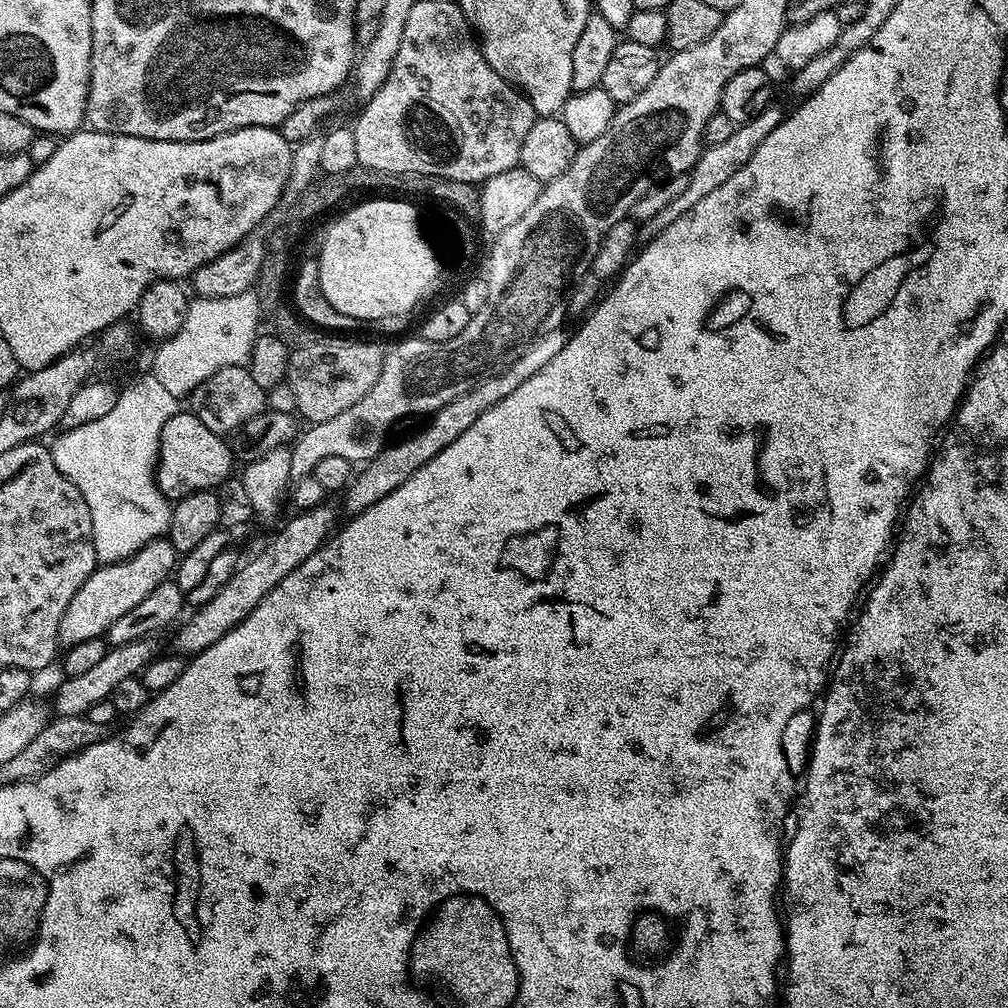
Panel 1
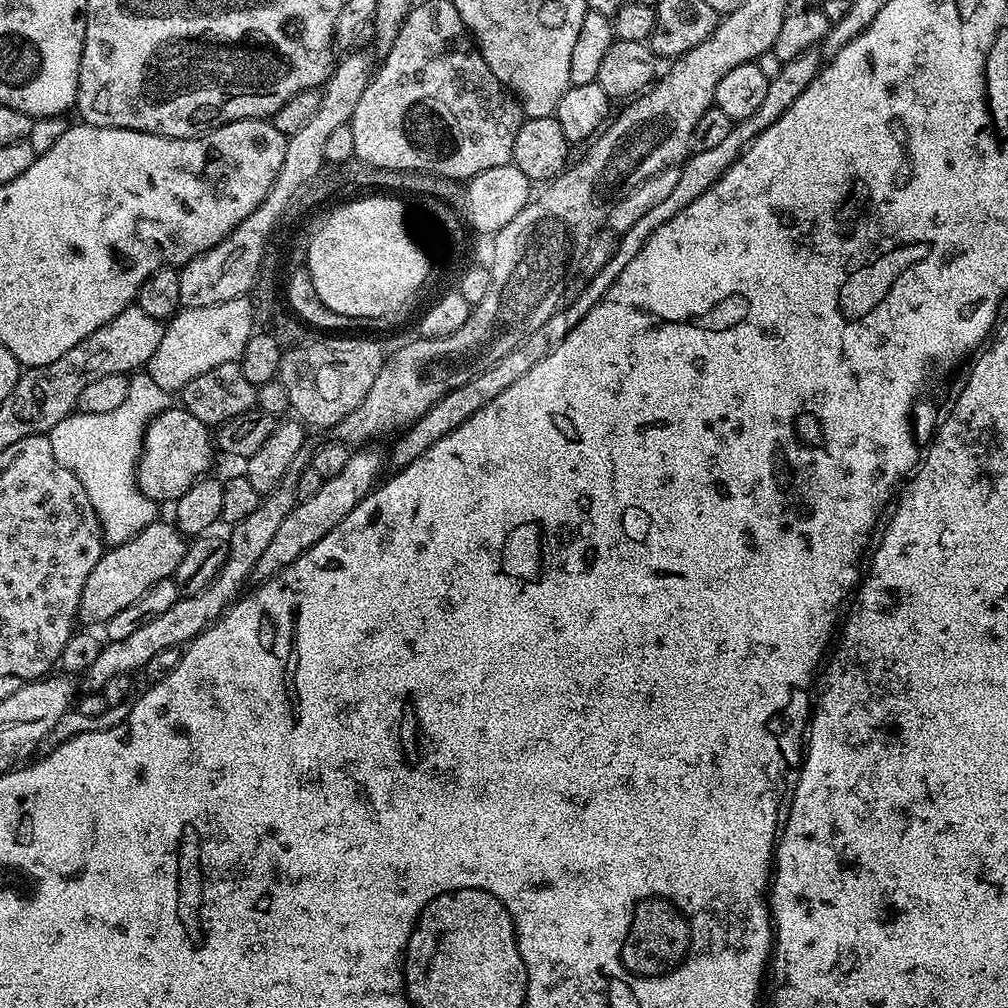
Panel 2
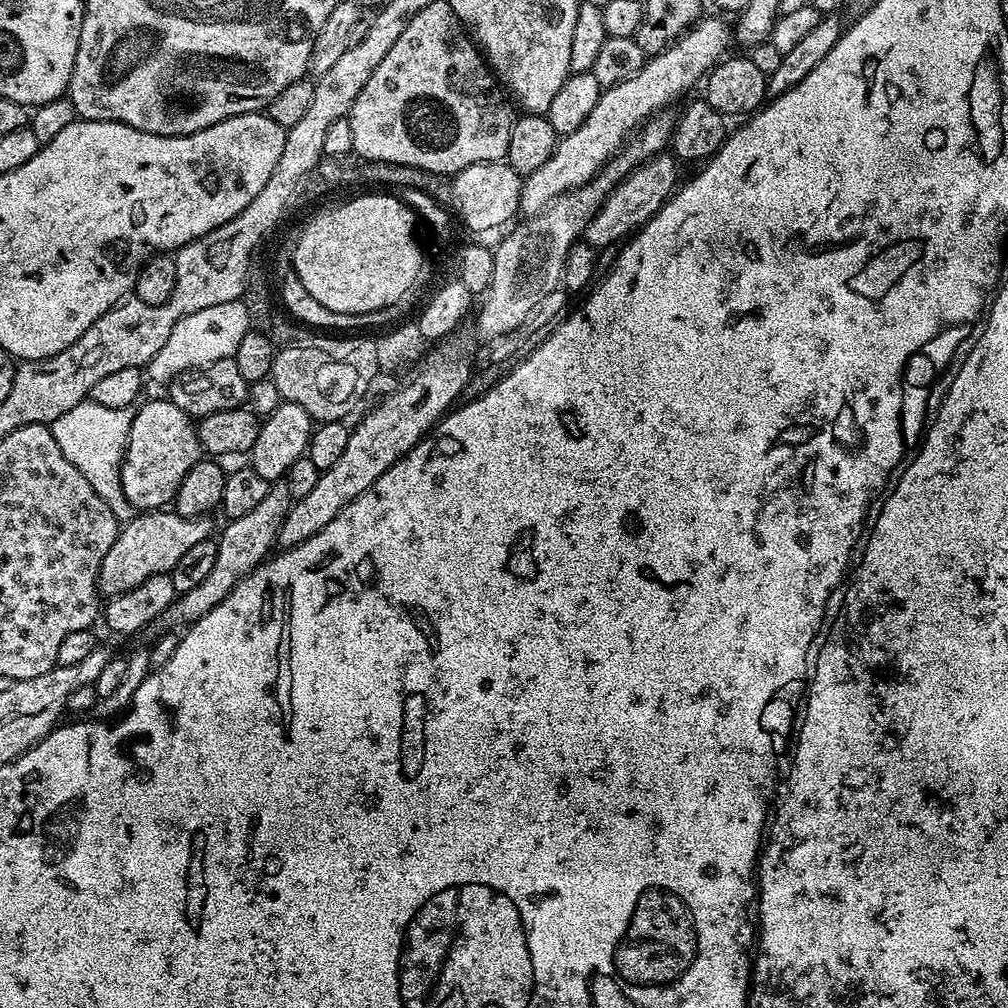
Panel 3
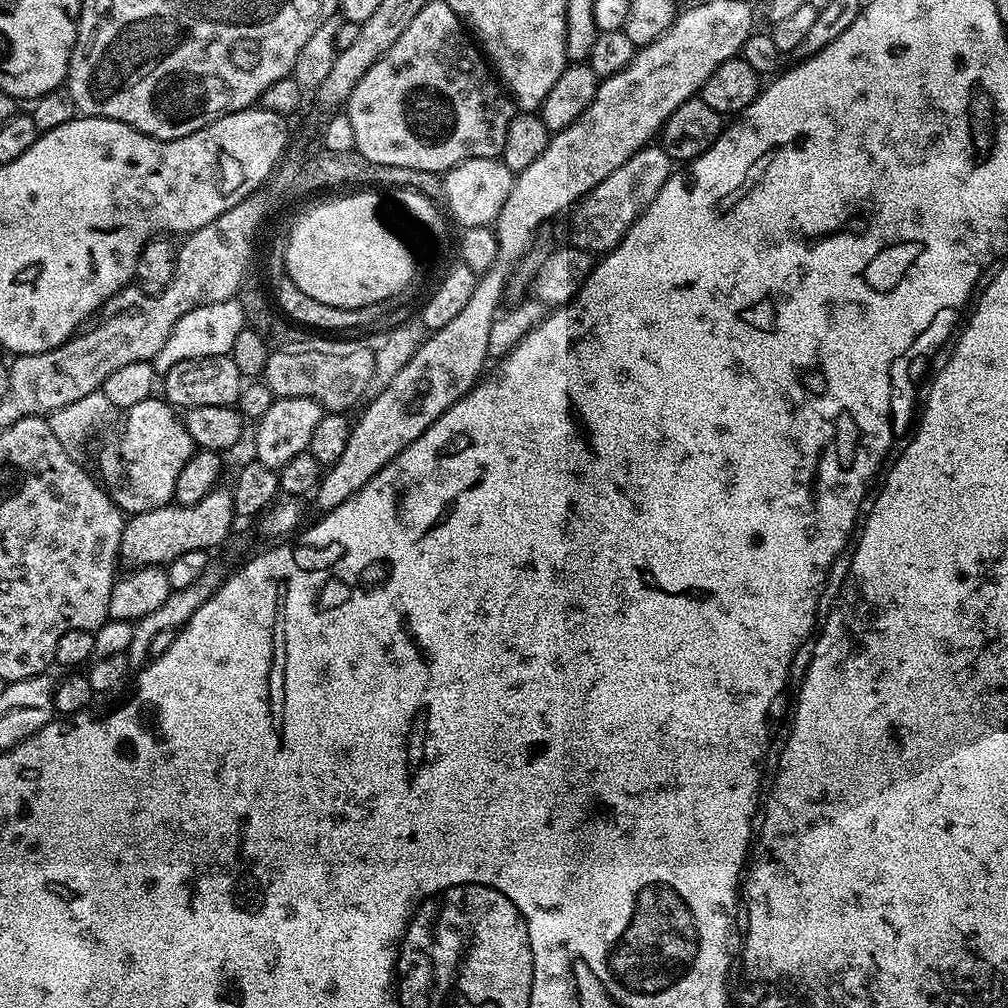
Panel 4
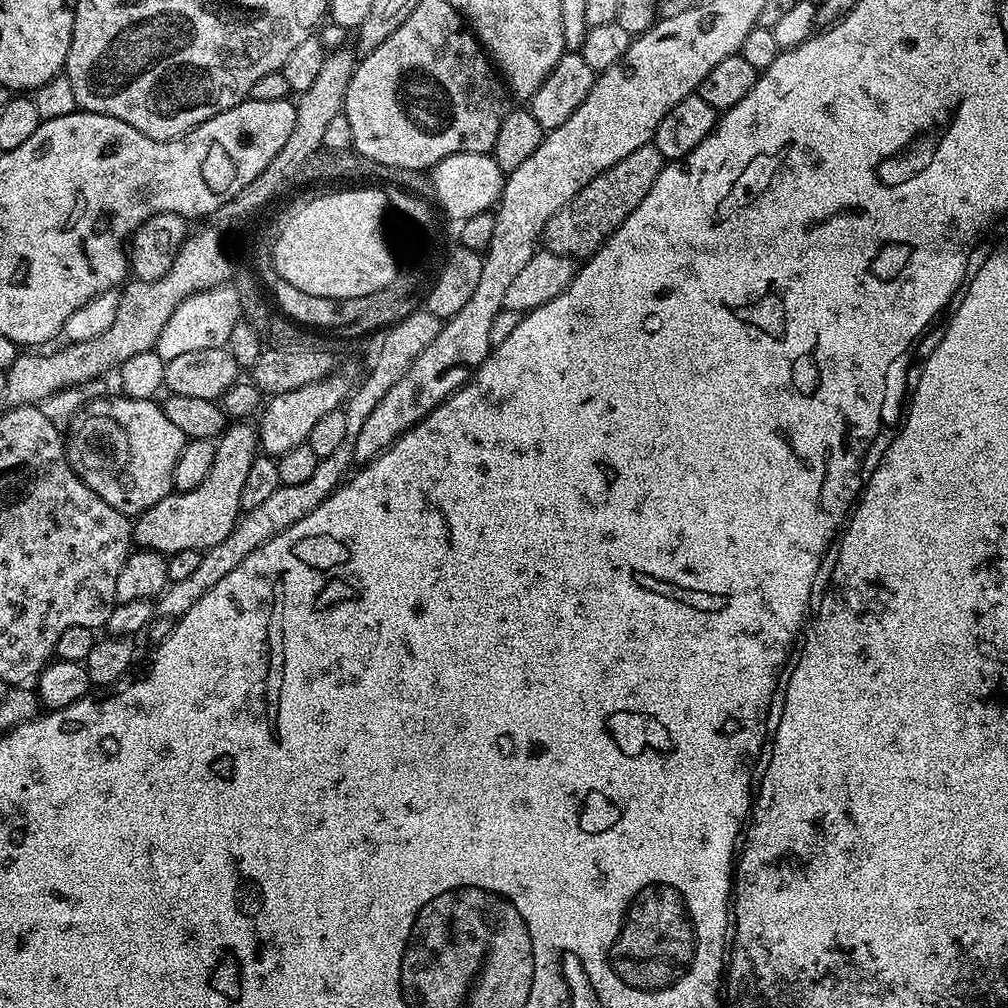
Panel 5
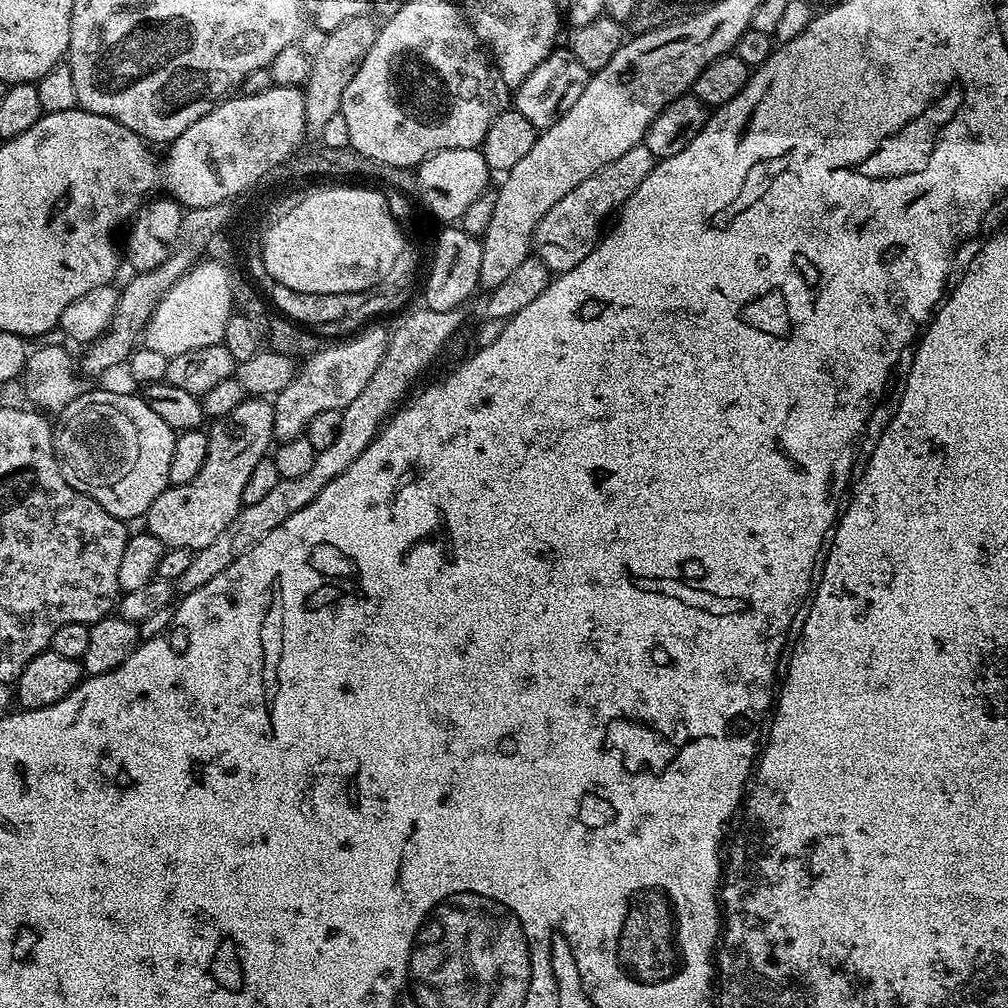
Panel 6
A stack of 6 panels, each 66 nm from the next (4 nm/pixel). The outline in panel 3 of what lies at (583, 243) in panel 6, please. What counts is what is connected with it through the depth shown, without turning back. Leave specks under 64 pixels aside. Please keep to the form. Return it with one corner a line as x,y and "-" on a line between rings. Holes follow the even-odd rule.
672,154
654,156
645,164
639,164
602,202
598,214
594,214
594,218
586,226
583,243
599,250
611,244
620,244
629,234
635,233
676,191
676,164
678,165
677,157

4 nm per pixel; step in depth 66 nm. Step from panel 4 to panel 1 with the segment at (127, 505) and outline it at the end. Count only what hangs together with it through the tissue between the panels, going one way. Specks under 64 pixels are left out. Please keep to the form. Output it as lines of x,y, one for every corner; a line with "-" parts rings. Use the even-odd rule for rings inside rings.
179,410
163,427
160,438
160,457
156,463
156,484
170,502
186,498
195,492
219,489
233,475
234,453
225,437
214,434
190,410

